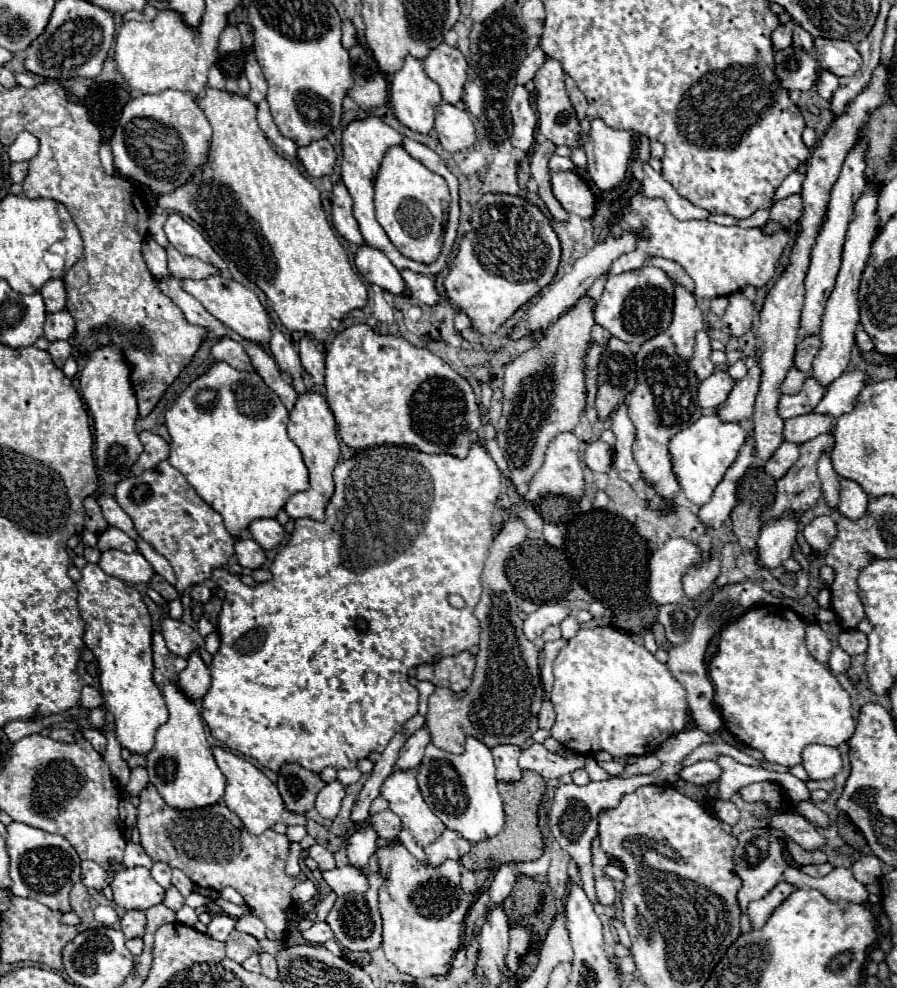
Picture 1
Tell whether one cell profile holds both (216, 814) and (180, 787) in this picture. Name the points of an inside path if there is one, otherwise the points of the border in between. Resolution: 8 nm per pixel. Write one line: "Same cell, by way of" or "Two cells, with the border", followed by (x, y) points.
Two cells, with the border (150, 782), (157, 788), (159, 795), (163, 797), (169, 807), (187, 810), (222, 803)

